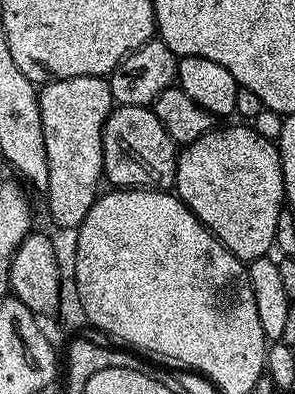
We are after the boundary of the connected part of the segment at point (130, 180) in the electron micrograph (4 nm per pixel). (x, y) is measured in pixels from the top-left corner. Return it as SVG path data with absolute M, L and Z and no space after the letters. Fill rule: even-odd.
M117 106L109 114L103 128L103 178L113 188L132 188L135 190L174 189L177 181L177 156L179 147L171 140L167 128L159 124L159 116L148 106Z

